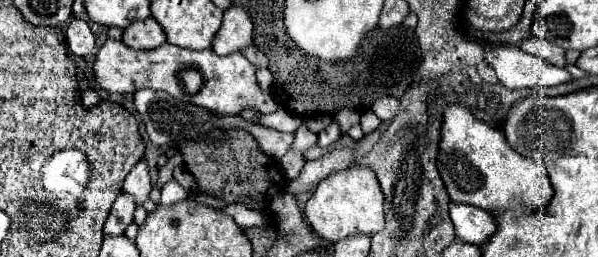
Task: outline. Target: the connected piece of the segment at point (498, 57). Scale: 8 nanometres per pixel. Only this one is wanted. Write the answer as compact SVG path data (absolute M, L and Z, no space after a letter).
M496 44L486 52L486 60L506 88L548 88L572 80L566 68L552 66L514 46Z

